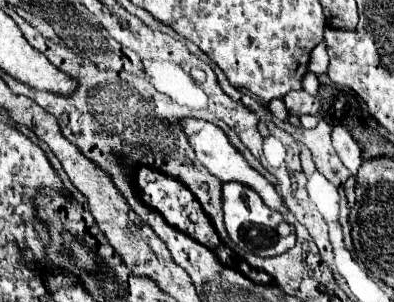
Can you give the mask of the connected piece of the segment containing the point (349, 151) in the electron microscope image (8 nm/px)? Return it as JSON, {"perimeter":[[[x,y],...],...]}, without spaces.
{"perimeter":[[[334,126],[332,128],[332,144],[340,156],[340,160],[344,162],[344,166],[356,174],[360,162],[360,146],[358,142],[348,134],[348,130],[344,126]]]}

